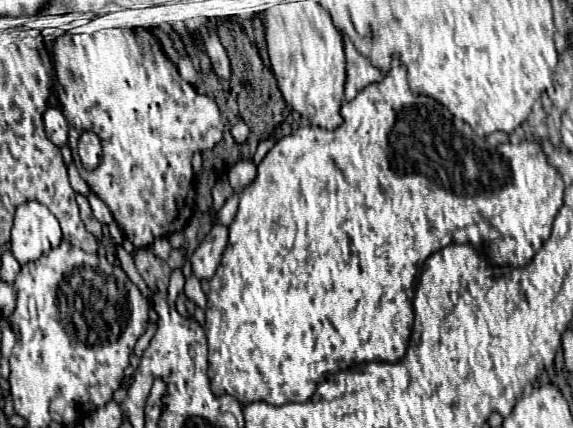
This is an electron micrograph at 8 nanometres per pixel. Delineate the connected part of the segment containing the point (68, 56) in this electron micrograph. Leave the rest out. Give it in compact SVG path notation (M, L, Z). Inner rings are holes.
M104 29L92 35L62 35L54 41L54 69L58 75L62 113L68 121L68 145L82 179L108 205L116 223L134 247L148 247L154 239L184 229L194 207L192 155L200 147L214 147L222 139L222 119L216 103L196 93L184 81L176 65L162 53L158 39L146 29ZM84 131L94 131L102 141L102 163L88 171L78 157L78 139Z

